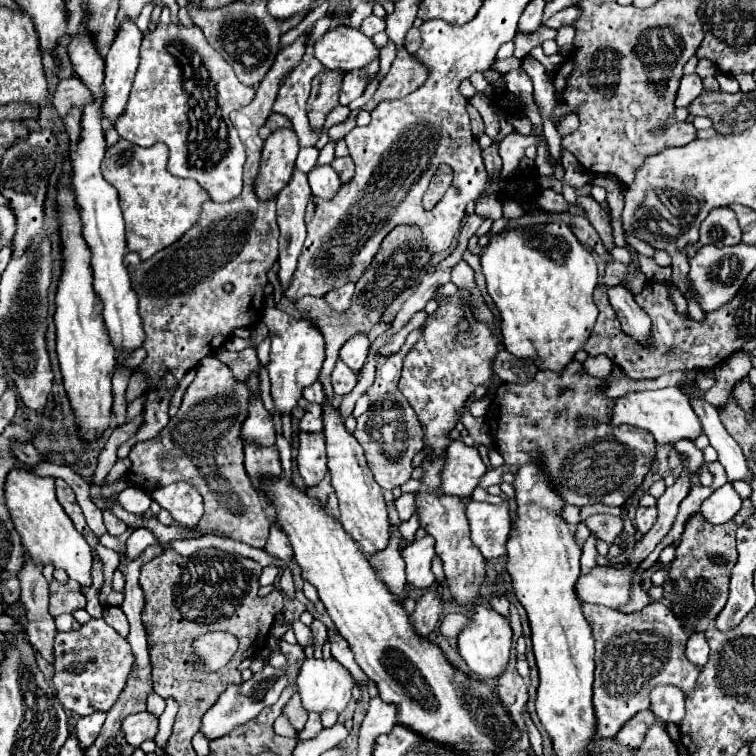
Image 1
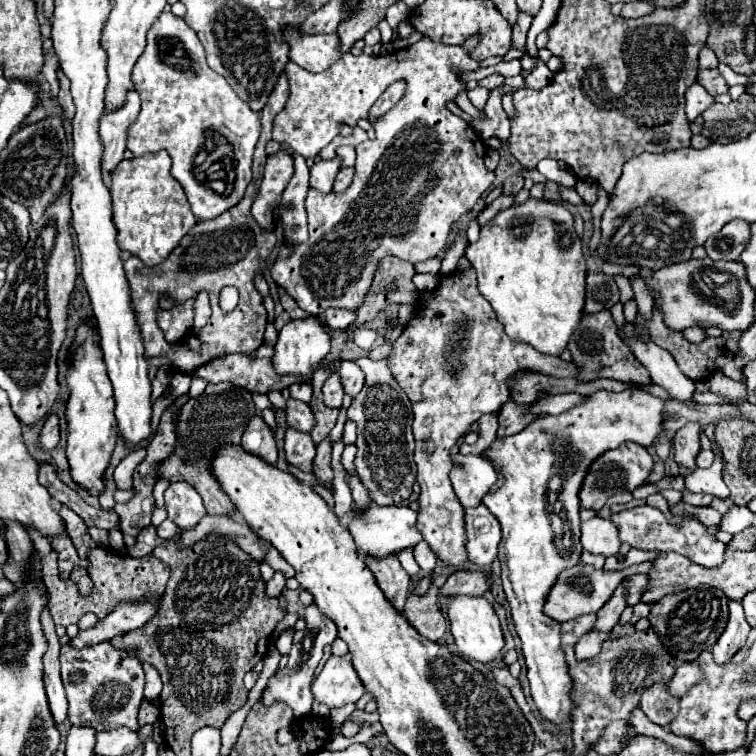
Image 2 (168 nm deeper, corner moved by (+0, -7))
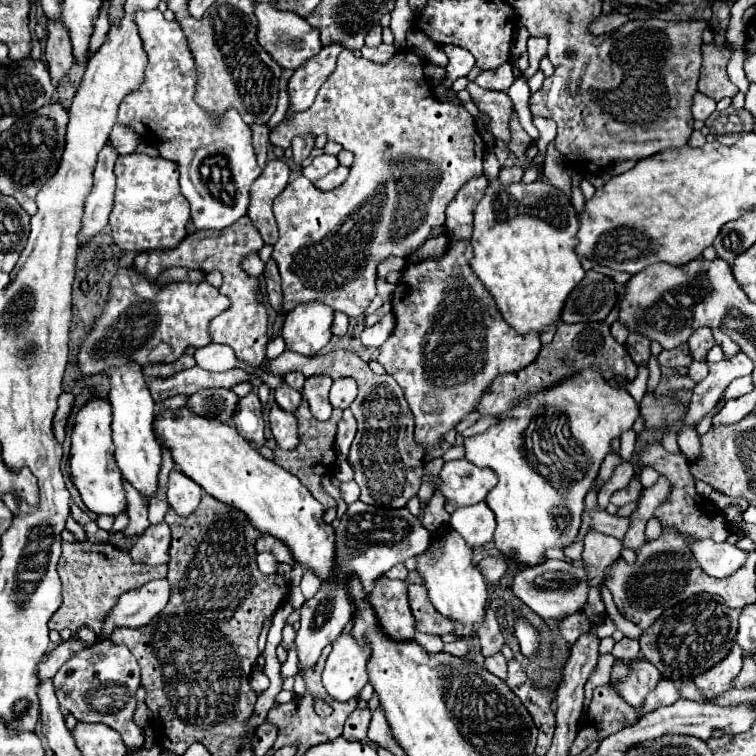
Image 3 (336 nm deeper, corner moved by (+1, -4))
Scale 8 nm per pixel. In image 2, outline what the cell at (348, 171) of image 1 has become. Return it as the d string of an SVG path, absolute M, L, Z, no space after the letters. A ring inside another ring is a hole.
M342 168L336 176L336 182L334 182L334 192L344 192L350 184L352 184L352 178L354 178L354 168Z

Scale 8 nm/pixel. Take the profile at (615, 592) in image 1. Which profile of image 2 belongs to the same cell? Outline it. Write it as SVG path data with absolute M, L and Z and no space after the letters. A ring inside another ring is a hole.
M646 561L640 564L632 565L622 571L606 572L606 570L594 570L592 566L586 564L576 564L564 572L560 572L558 580L554 582L554 586L550 588L546 602L544 602L544 614L550 616L552 620L558 622L566 622L572 620L576 616L582 614L590 614L590 612L598 612L608 598L614 594L617 586L626 576L645 573L647 574L652 568L652 562Z

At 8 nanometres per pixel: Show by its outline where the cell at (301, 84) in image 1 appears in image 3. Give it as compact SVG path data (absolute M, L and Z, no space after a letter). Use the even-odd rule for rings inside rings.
M399 49L387 63L373 63L365 57L355 57L351 51L341 51L339 59L337 59L337 67L335 71L329 75L329 79L321 85L321 89L317 91L315 103L311 105L311 109L307 109L307 113L295 113L295 117L291 117L291 121L283 119L273 131L271 131L271 143L279 145L279 147L289 147L293 137L305 137L307 133L311 133L313 137L317 135L327 135L327 139L337 141L343 145L343 149L353 151L355 153L355 161L351 165L351 173L349 173L349 181L345 181L339 189L333 191L319 191L319 187L315 187L311 181L307 179L295 179L291 181L285 191L275 199L273 205L273 213L277 219L277 227L279 227L279 241L273 245L273 255L271 259L275 259L279 273L281 273L281 281L283 281L283 307L287 311L295 309L301 303L307 301L319 301L329 305L335 311L345 313L347 317L359 317L363 315L363 311L367 309L367 305L373 301L375 297L375 269L377 265L395 255L395 257L411 257L429 237L433 237L433 233L445 225L445 209L447 205L453 201L453 195L471 179L481 177L483 175L483 155L485 155L485 141L481 139L481 135L475 129L475 119L473 115L461 107L461 105L449 105L449 103L441 103L433 97L431 93L431 85L427 81L427 77L423 75L423 67L425 67L425 59L419 57L415 51L411 49Z

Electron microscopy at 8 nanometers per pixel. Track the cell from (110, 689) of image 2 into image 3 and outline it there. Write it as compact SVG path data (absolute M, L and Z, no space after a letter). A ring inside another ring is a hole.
M101 641L93 649L83 649L75 653L53 677L59 705L69 711L77 721L85 723L105 723L119 731L123 743L129 749L139 749L143 745L143 729L135 725L133 713L137 707L137 689L141 687L137 659L125 645L113 645L111 641Z

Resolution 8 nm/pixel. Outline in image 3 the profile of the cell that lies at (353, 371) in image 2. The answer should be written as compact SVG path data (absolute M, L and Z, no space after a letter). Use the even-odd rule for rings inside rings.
M341 377L341 379L333 381L331 393L329 393L329 401L333 407L345 410L355 401L355 397L357 397L355 381L351 381L349 377Z

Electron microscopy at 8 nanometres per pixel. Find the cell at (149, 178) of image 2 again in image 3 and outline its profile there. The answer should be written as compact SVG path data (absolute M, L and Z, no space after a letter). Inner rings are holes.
M131 153L117 159L115 175L115 205L109 215L115 245L125 251L175 249L185 239L185 225L189 221L189 205L179 191L177 165L163 157Z

